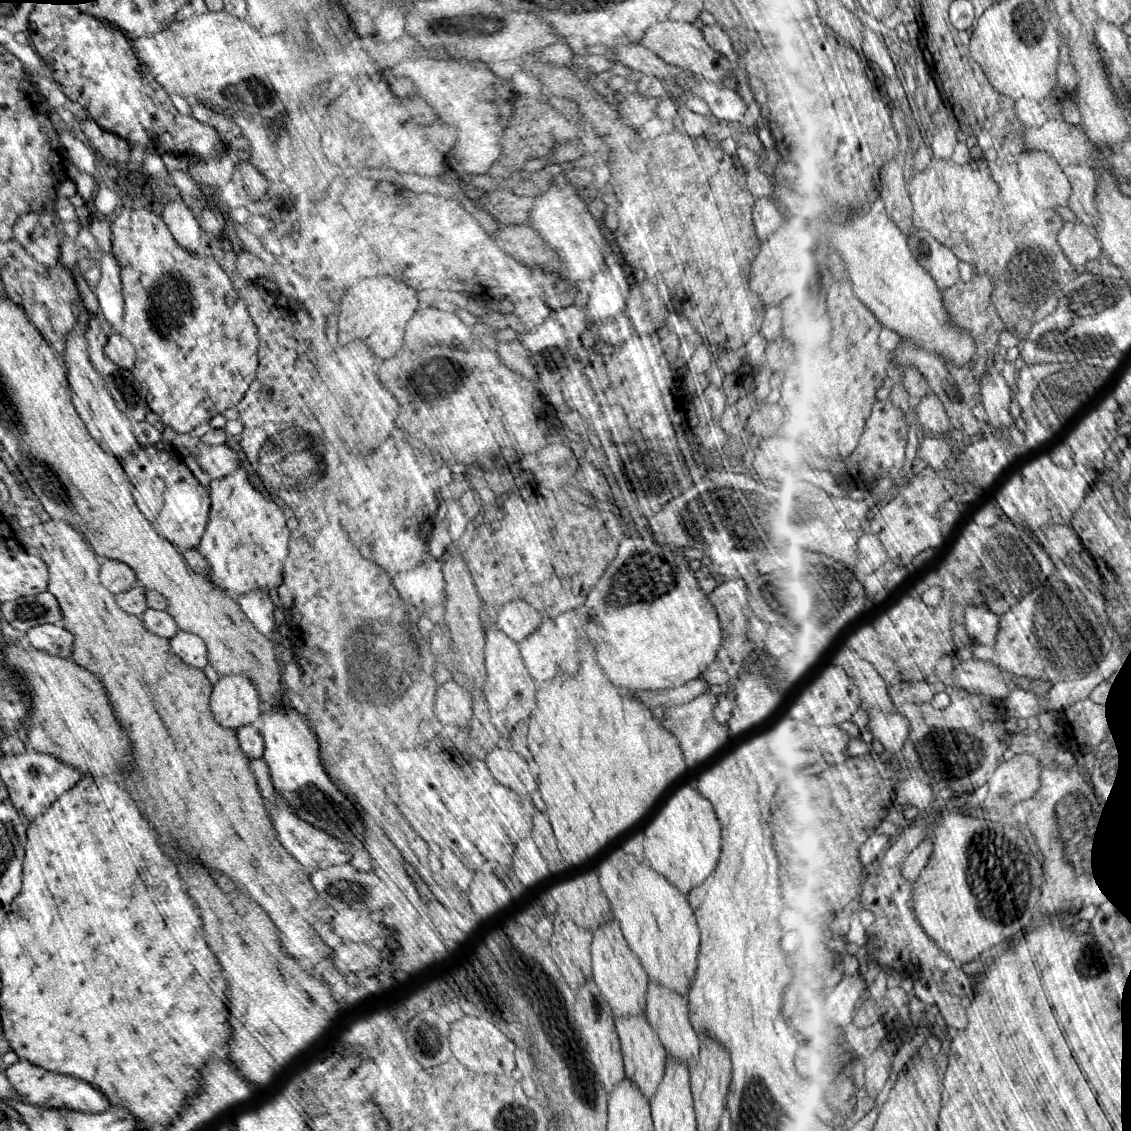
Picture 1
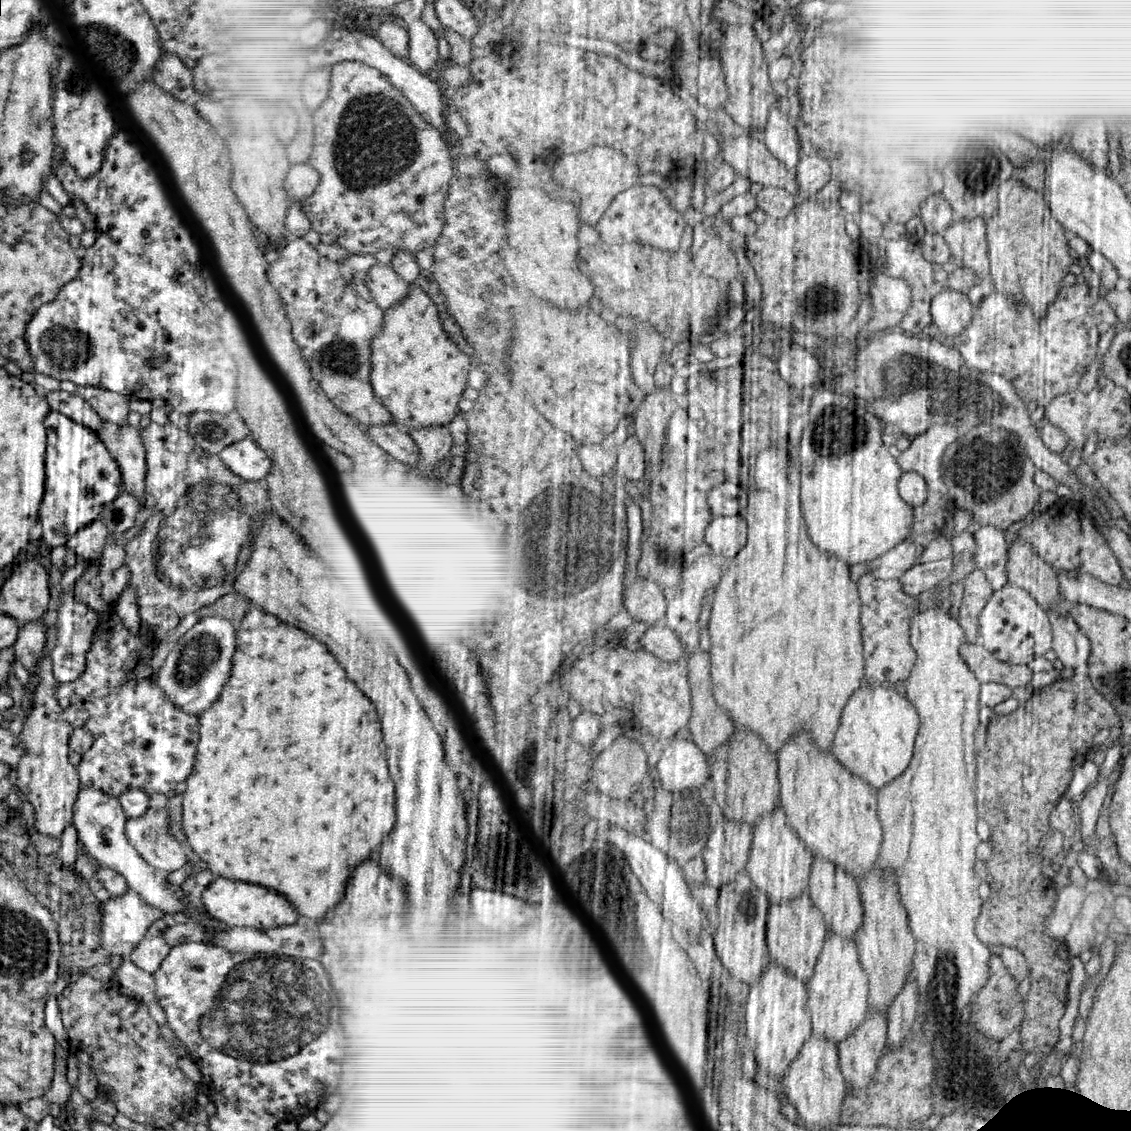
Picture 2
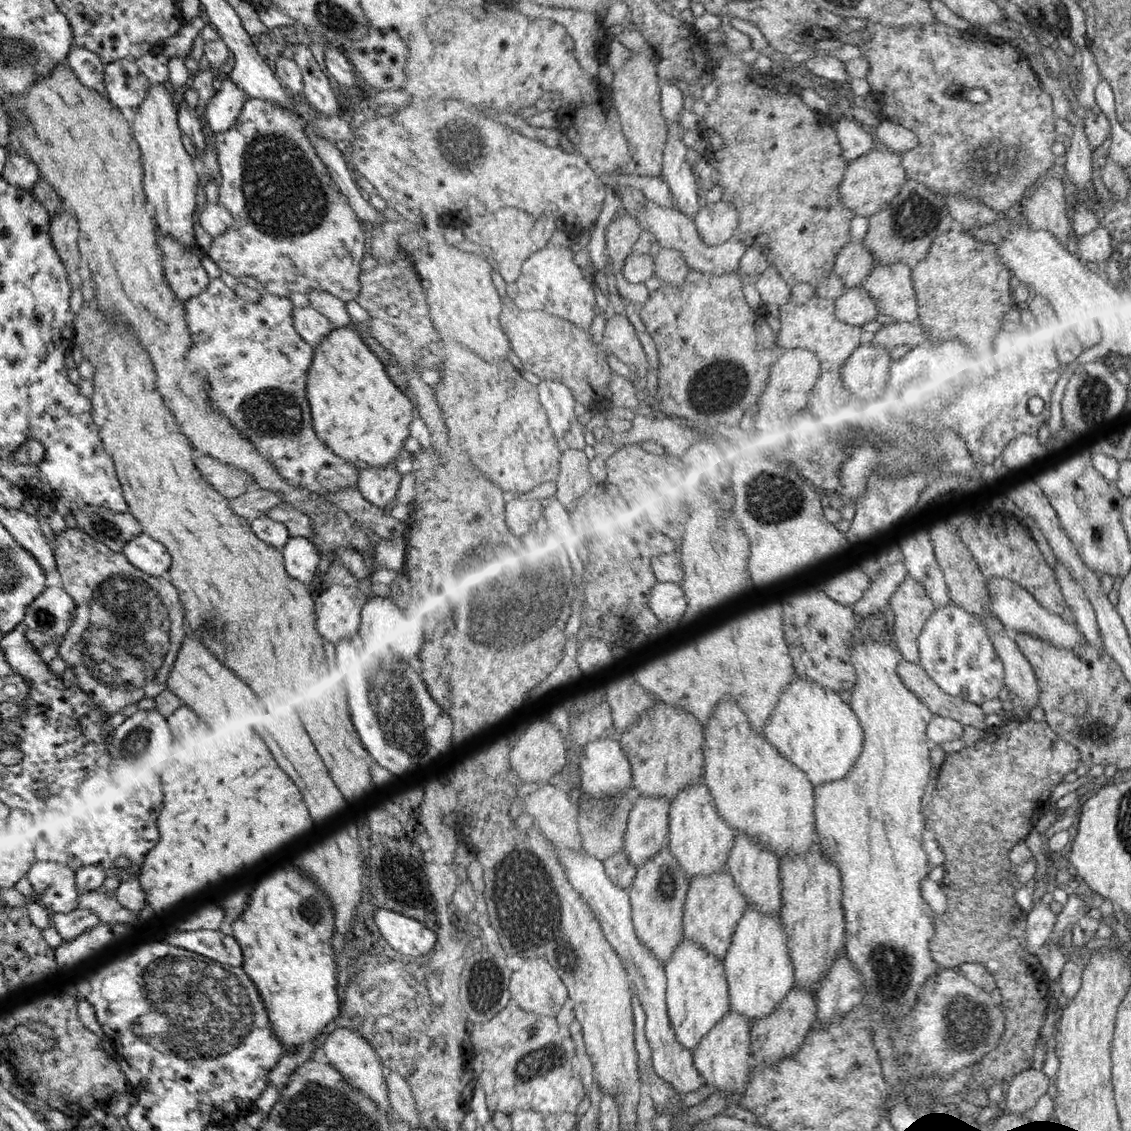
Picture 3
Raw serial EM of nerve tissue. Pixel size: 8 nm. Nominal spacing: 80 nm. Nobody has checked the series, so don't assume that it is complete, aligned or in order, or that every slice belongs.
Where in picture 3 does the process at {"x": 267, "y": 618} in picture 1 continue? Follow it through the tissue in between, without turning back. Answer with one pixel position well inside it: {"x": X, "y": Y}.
{"x": 380, "y": 486}

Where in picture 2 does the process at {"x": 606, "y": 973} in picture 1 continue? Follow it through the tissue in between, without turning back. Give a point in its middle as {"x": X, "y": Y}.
{"x": 780, "y": 863}

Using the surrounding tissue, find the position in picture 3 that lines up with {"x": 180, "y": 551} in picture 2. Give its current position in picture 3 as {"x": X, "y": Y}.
{"x": 103, "y": 651}

